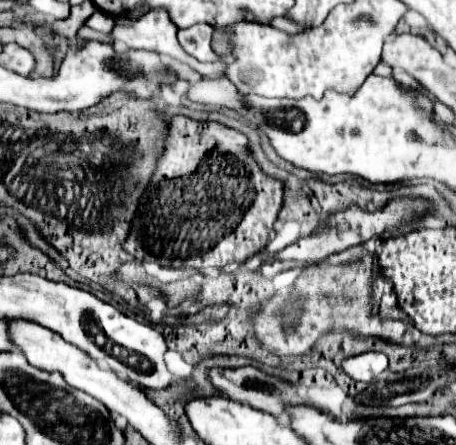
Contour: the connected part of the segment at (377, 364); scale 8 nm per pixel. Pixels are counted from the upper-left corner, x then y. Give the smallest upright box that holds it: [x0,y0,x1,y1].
[343,352,389,384]

